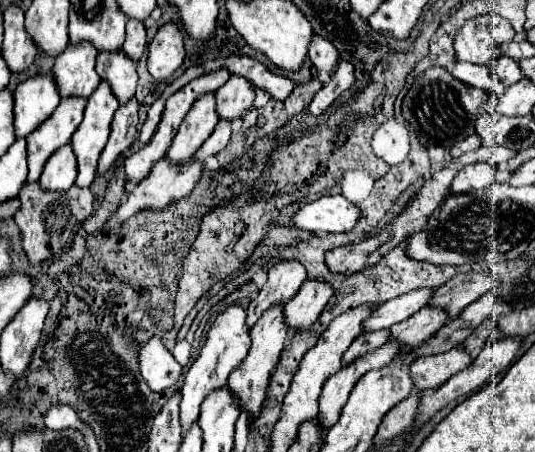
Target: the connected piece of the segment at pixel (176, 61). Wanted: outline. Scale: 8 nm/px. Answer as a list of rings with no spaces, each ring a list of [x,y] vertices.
[[[168,22],[158,28],[154,40],[150,42],[148,54],[148,72],[156,80],[170,78],[180,66],[186,56],[184,52],[184,36],[178,24]]]

